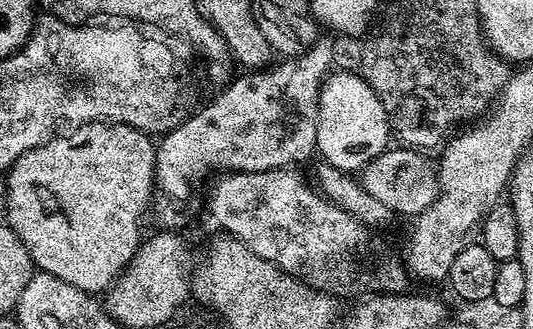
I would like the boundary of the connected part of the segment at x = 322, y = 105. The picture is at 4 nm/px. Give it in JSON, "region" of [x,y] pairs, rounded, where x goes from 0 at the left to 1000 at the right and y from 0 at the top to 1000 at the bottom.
{"region":[[[619,222],[602,255],[598,292],[598,413],[595,468],[638,517],[683,520],[692,492],[732,453],[730,356],[704,280],[675,222]]]}

